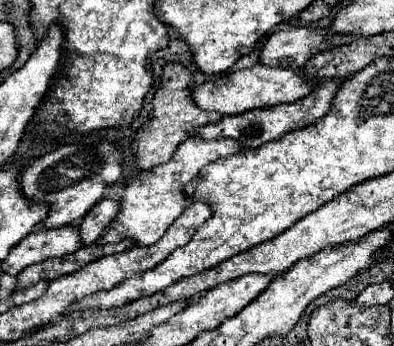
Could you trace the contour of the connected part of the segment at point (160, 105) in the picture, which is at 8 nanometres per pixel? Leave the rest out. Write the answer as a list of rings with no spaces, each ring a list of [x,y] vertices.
[[[167,63],[163,67],[161,87],[151,99],[151,113],[145,115],[145,127],[137,129],[135,133],[135,145],[137,145],[135,167],[137,169],[149,169],[149,167],[165,163],[173,155],[177,145],[183,139],[191,137],[189,131],[195,131],[197,127],[203,127],[205,123],[215,123],[217,119],[221,119],[221,115],[217,113],[197,109],[197,105],[191,99],[191,89],[187,85],[191,85],[191,71],[187,67],[179,63]]]

